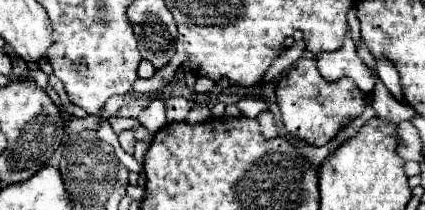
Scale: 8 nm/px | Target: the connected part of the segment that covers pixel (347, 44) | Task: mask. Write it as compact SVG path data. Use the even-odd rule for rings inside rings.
M350 28L344 36L342 48L338 48L334 52L322 52L316 58L318 58L320 72L328 72L330 80L340 80L344 76L350 76L362 92L374 90L374 80L378 76L374 74L374 70L368 64L362 62L362 58L354 50L354 40L350 34Z

